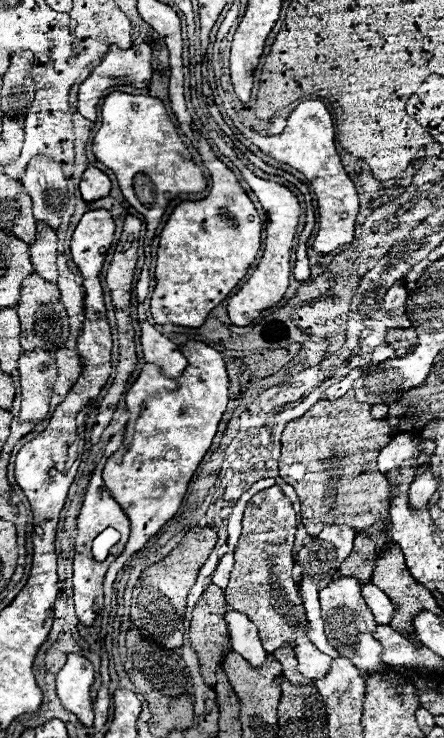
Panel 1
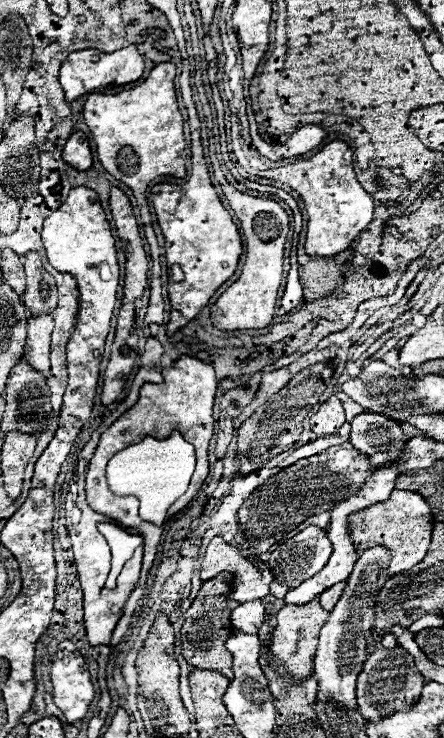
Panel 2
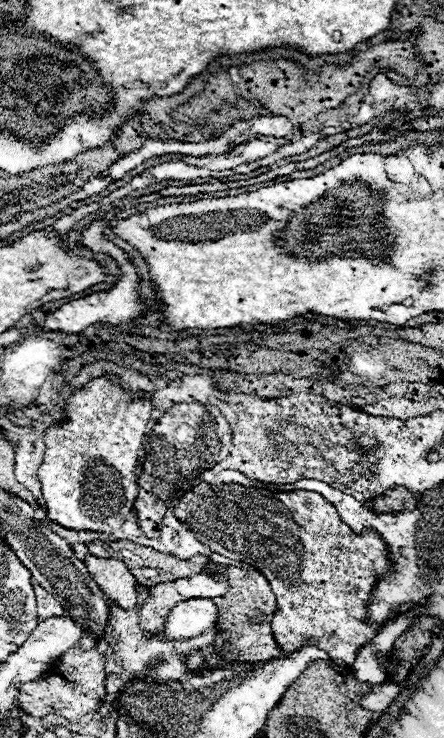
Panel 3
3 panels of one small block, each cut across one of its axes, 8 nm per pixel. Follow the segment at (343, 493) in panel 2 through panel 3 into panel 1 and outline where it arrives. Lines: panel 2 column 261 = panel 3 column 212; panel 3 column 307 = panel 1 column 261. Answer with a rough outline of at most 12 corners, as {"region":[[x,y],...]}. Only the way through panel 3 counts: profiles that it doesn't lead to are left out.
{"region":[[278,486],[252,496],[226,602],[298,672],[332,658],[308,640],[292,580],[296,512]]}

